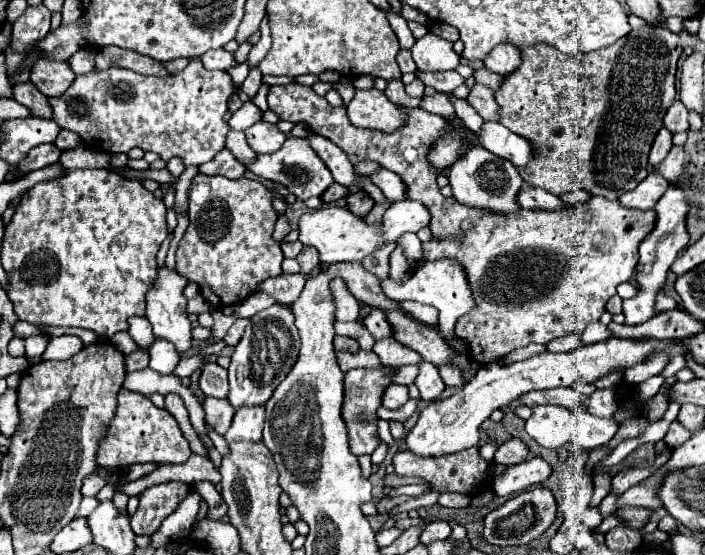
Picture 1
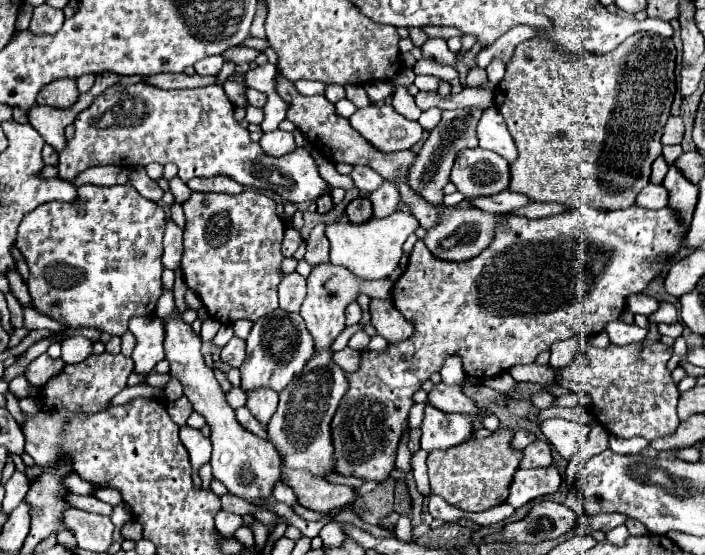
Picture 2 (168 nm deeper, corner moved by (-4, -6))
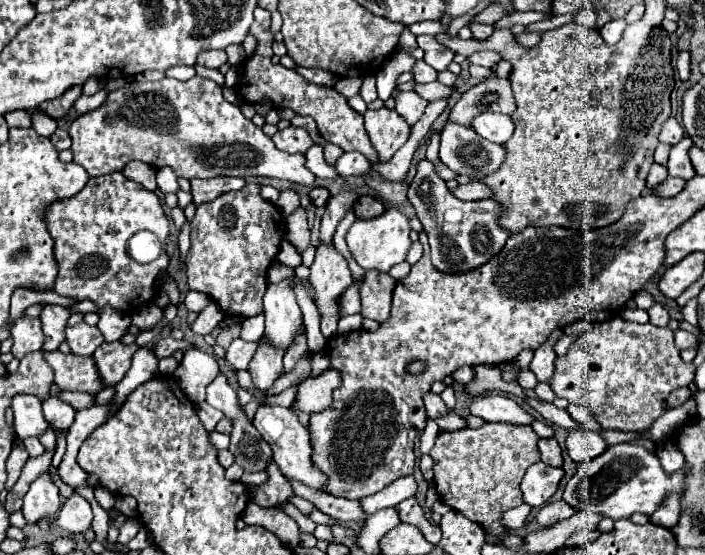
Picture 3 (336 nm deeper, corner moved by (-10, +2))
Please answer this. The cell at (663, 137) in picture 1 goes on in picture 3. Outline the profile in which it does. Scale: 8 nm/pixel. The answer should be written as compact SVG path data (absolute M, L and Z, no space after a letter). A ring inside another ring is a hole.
M652 164L650 174L648 174L648 178L646 178L646 188L652 192L658 184L662 184L662 182L666 180L666 176L668 176L668 172L666 172L664 166L660 166L660 164Z

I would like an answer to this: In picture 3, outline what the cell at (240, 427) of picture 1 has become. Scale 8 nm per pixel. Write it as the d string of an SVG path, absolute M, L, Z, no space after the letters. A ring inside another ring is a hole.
M264 338L258 340L258 350L250 362L248 372L260 392L270 388L274 384L274 380L280 376L282 356L284 356L284 352L280 348L276 348L274 344L270 344Z

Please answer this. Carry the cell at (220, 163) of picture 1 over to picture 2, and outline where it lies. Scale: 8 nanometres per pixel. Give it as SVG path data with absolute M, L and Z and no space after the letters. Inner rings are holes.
M212 176L212 178L192 178L186 182L192 190L198 192L228 192L228 194L240 194L244 190L242 184L232 180L230 176Z

